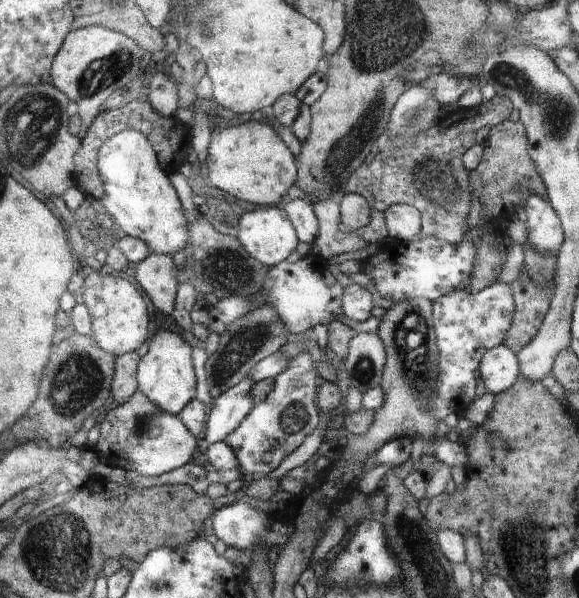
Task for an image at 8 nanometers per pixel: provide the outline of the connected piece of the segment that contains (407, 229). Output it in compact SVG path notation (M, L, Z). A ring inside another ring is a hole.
M398 203L385 210L388 236L397 241L412 241L421 232L421 211L417 207Z

